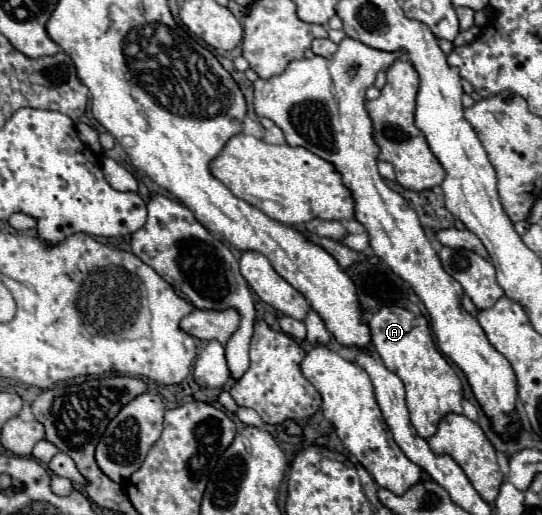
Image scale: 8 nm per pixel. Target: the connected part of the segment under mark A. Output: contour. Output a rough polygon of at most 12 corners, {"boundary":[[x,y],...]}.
{"boundary":[[382,307],[368,321],[406,387],[410,421],[432,437],[462,413],[462,383],[428,319]]}

